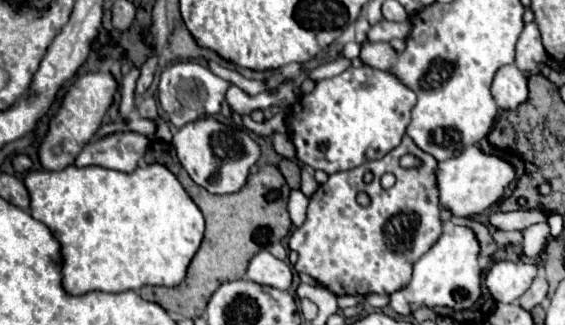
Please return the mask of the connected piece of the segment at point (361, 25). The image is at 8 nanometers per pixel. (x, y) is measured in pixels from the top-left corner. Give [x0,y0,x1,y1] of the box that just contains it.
[355,16,371,42]

